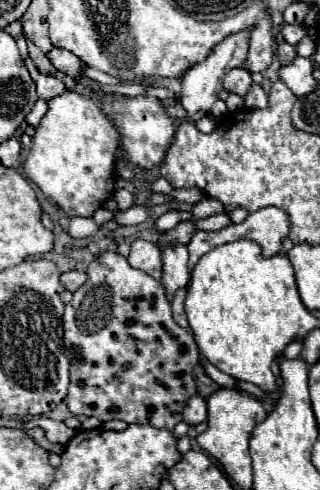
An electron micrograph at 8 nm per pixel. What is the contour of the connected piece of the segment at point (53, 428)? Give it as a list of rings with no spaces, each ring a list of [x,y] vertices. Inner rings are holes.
[[[34,417],[34,419],[26,422],[24,426],[25,430],[36,427],[42,427],[42,429],[46,431],[48,441],[50,441],[50,443],[58,443],[58,445],[66,445],[66,443],[72,439],[72,435],[76,433],[76,431],[72,431],[70,427],[66,427],[64,423],[52,421],[52,419],[48,419],[48,417]]]

